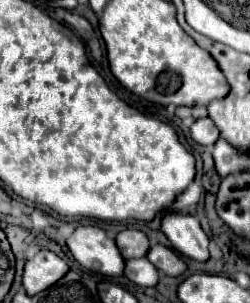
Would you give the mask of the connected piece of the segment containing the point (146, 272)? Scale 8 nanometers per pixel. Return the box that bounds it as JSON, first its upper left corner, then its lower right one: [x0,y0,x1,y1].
[123,257,159,287]

